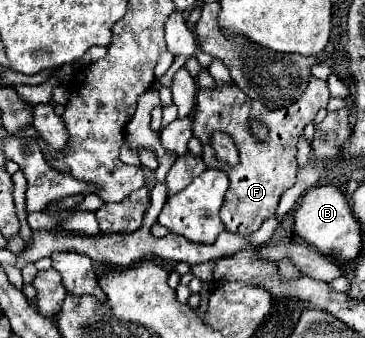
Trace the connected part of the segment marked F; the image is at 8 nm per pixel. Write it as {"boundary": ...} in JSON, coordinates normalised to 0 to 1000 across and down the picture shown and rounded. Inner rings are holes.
{"boundary":[[[849,231],[849,249],[838,272],[827,278],[822,296],[795,308],[789,320],[773,325],[723,325],[712,302],[696,302],[690,290],[674,290],[652,254],[592,254],[586,266],[542,266],[537,278],[537,320],[526,331],[532,343],[532,402],[548,408],[553,438],[559,438],[559,479],[570,497],[603,497],[625,515],[630,550],[614,580],[614,604],[603,615],[603,645],[619,669],[625,686],[641,692],[690,692],[701,686],[718,657],[740,639],[751,639],[762,592],[778,562],[789,562],[811,538],[811,420],[838,379],[866,343],[866,331],[899,308],[904,272],[893,243],[871,231]],[[701,349],[718,361],[740,391],[729,414],[696,408],[685,385],[685,355]],[[586,391],[619,391],[636,402],[652,450],[658,450],[658,479],[652,491],[625,491],[603,479],[586,462],[586,438],[575,426],[575,408]]]}

